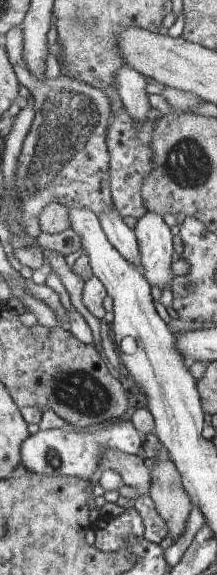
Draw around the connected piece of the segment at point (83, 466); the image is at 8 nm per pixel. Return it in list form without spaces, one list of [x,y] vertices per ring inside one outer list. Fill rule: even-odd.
[[[112,421],[109,427],[95,432],[75,432],[72,430],[40,430],[32,434],[22,444],[22,464],[29,472],[50,476],[72,476],[88,481],[101,467],[102,452],[116,450],[136,456],[143,446],[138,430],[131,421]]]

